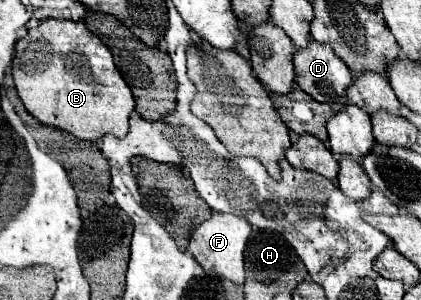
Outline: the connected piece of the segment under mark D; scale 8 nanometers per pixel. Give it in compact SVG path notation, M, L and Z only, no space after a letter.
M312 40L306 50L296 50L294 70L296 70L298 88L310 94L314 100L326 102L334 110L342 110L346 104L350 104L350 100L346 98L346 88L352 84L352 74L346 68L346 64L326 44L318 44Z

